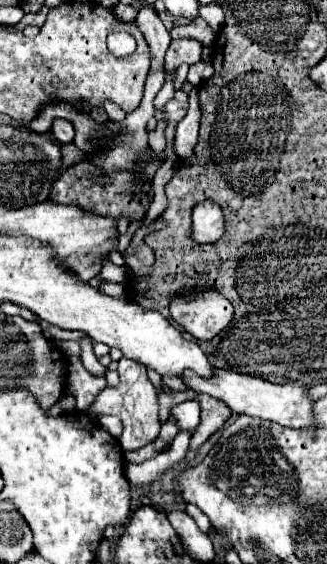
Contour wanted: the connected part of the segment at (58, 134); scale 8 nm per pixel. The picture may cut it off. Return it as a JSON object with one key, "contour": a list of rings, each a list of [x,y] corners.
{"contour":[[[55,119],[53,127],[51,127],[51,133],[61,143],[73,143],[73,137],[75,137],[75,131],[73,131],[71,123],[65,121],[65,119]]]}

